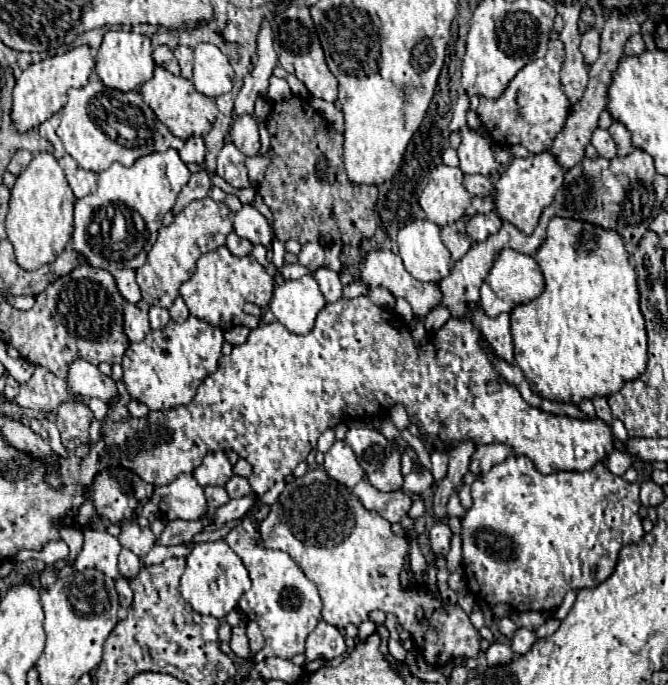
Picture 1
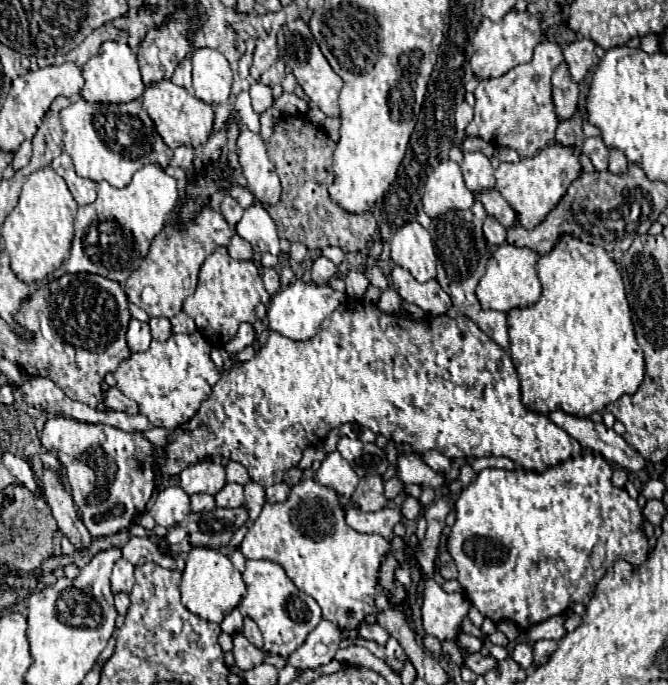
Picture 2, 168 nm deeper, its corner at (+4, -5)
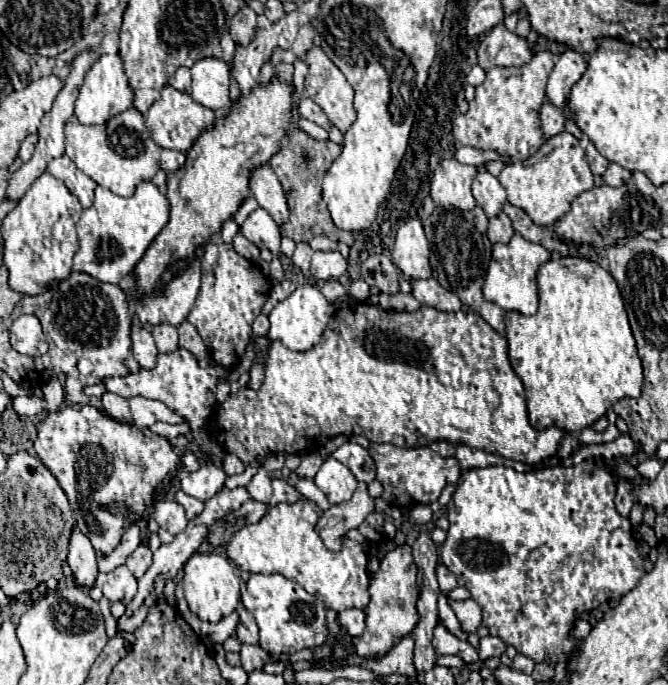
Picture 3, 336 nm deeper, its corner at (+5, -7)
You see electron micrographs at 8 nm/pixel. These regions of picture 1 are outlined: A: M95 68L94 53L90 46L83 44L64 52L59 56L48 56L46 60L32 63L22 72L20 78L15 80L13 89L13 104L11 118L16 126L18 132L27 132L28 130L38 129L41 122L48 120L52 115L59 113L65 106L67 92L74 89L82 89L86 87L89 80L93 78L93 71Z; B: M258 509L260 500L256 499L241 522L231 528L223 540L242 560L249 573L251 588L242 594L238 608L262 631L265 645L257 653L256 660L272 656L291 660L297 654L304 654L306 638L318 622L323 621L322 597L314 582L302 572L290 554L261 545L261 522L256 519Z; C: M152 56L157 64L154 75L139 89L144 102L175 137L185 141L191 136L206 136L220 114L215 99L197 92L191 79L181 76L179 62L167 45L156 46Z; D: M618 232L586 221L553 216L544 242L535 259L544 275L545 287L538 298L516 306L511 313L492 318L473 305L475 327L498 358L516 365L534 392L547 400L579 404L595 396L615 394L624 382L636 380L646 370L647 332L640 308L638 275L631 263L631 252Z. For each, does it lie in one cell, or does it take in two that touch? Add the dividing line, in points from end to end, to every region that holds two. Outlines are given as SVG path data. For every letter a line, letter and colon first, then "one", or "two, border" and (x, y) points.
A: one
B: one
C: two, border (157, 65), (161, 65), (175, 75), (180, 75)
D: two, border (510, 313), (509, 333), (513, 345), (514, 364)

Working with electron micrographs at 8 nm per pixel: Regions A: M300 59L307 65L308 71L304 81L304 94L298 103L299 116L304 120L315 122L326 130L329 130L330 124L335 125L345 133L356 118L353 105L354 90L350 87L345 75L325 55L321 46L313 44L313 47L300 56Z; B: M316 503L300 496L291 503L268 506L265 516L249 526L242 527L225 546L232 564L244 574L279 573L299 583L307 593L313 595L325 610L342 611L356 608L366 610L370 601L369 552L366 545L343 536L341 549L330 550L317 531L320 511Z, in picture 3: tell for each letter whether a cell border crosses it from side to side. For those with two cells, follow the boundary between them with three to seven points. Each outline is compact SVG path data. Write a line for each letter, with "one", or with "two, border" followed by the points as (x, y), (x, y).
A: two, border (303, 95), (309, 97), (320, 108), (330, 123)
B: one

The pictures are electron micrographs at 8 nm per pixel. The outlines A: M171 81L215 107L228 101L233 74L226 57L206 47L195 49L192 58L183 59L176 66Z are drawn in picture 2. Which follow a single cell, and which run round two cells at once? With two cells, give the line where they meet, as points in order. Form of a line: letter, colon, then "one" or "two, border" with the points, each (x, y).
A: two, border (191, 58), (191, 75), (192, 92)

